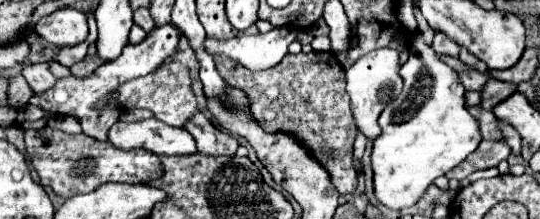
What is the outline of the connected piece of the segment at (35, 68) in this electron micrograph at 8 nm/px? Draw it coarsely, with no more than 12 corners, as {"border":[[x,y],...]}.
{"border":[[48,63],[26,65],[24,79],[34,93],[54,87]]}

